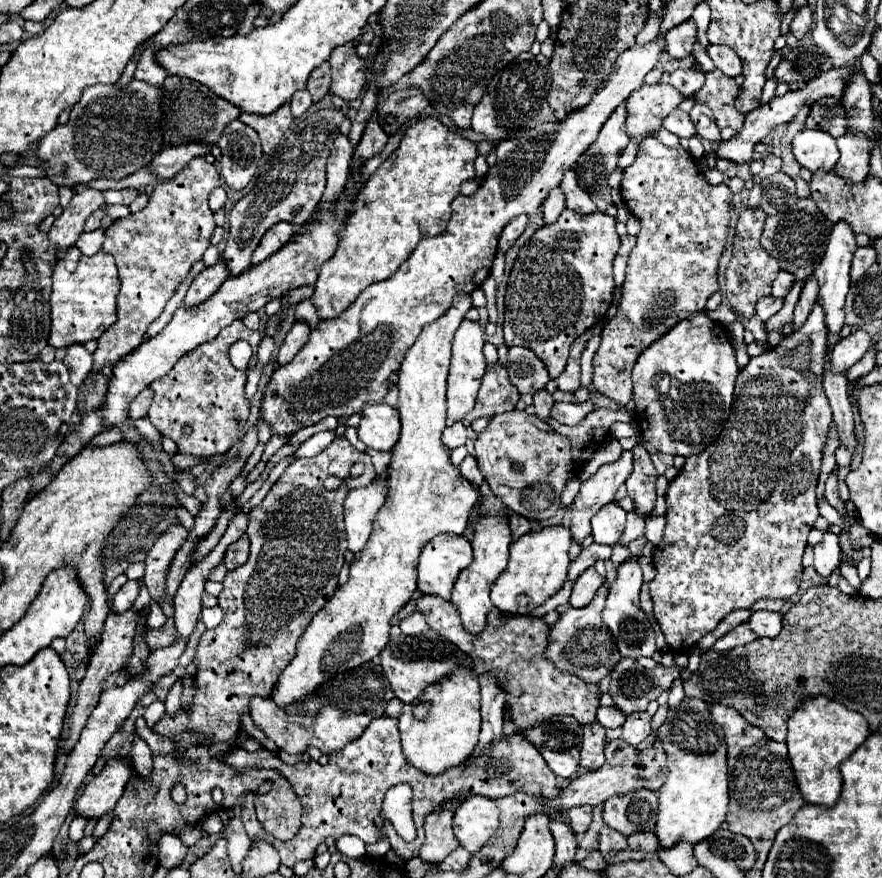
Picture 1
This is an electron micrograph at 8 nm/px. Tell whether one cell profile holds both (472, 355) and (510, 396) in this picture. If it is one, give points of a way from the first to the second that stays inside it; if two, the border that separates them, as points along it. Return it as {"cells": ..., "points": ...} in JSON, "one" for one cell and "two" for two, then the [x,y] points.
{"cells":"two","points":[[463,421],[463,418],[475,407],[486,365]]}

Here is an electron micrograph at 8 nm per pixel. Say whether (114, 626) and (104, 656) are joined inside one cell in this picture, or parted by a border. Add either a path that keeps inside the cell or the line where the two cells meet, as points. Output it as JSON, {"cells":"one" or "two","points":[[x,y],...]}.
{"cells":"one","points":[[108,641]]}

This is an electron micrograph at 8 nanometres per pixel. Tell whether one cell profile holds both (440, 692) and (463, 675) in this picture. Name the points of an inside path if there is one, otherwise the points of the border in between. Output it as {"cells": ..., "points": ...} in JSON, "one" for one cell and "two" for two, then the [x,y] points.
{"cells":"one","points":[[454,690]]}

